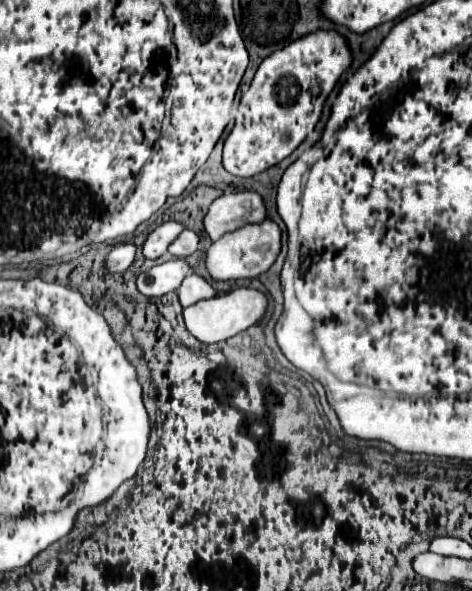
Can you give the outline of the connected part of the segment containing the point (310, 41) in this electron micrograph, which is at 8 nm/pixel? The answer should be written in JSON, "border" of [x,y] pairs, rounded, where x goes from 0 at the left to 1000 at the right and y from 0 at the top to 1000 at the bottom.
{"border":[[[712,52],[653,56],[564,96],[508,168],[496,218],[475,242],[479,289],[500,299],[534,299],[606,269],[669,215],[695,161],[742,110],[737,69]]]}

